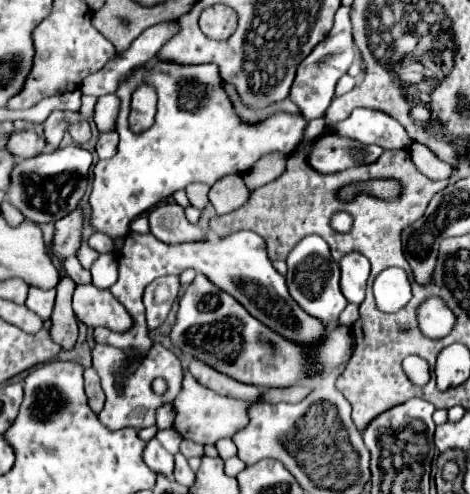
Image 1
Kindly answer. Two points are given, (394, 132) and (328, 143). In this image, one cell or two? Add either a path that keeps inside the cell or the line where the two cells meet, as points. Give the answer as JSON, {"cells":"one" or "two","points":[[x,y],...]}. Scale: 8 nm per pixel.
{"cells":"two","points":[[331,130],[332,133],[338,134],[339,136],[352,138],[353,140],[358,140],[359,142],[362,142],[366,145],[370,145],[372,147]]}

